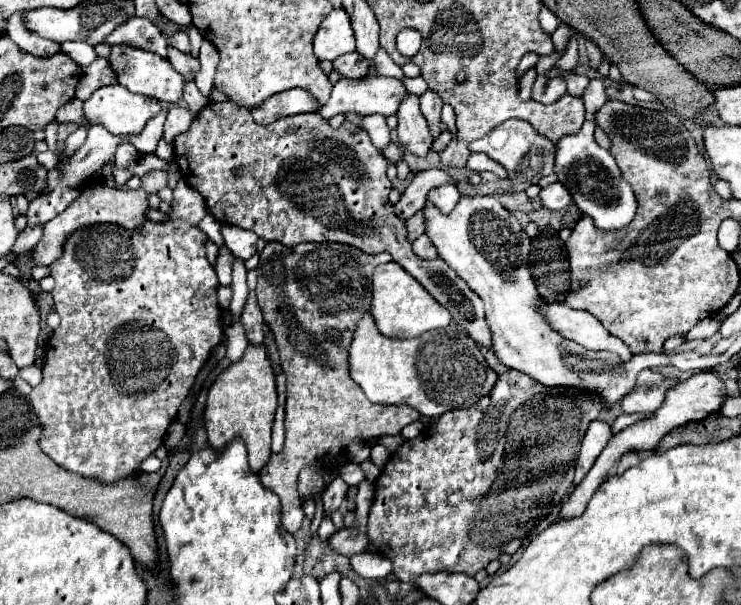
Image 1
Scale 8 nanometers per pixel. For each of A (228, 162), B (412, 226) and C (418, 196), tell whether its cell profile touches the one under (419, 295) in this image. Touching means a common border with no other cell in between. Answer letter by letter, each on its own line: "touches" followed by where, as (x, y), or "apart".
A: touches (424, 288)
B: apart
C: apart

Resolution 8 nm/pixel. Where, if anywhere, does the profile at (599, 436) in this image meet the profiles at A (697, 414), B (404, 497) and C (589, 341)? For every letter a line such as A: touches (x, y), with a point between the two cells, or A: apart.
A: touches (595, 462)
B: touches (579, 450)
C: apart

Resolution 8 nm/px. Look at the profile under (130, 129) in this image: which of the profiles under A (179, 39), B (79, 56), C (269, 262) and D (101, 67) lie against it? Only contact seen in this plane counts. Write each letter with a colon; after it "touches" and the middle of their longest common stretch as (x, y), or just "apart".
A: apart
B: apart
C: apart
D: touches (98, 88)

